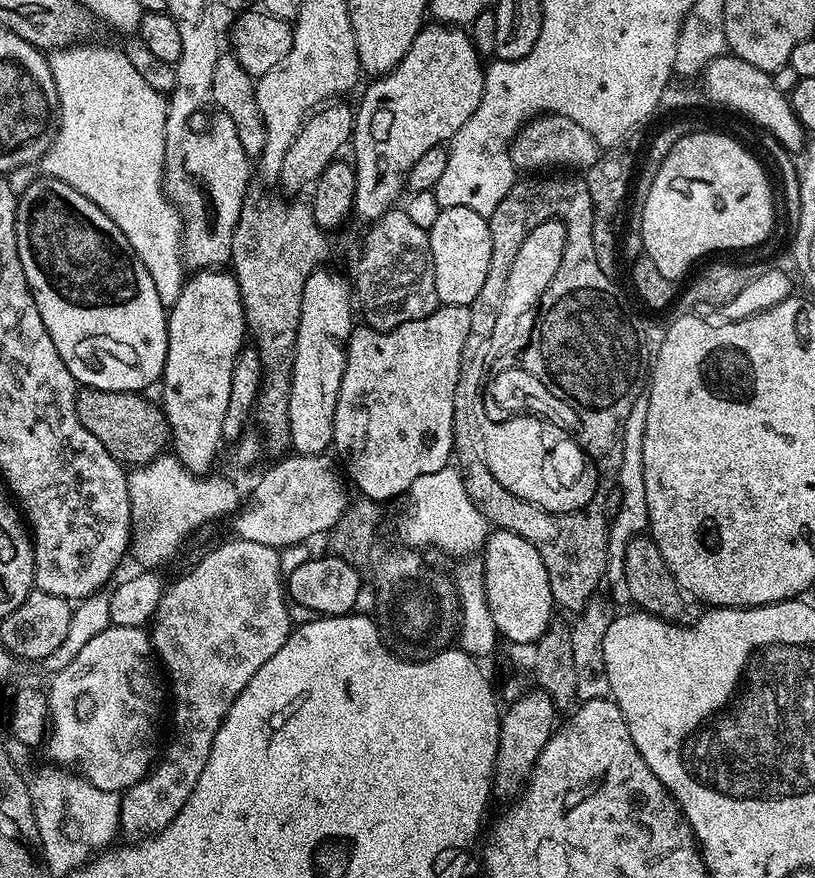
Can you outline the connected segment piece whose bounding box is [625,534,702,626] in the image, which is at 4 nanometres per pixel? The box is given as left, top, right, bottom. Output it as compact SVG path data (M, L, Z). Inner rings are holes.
M638 535L626 546L625 572L632 604L637 609L681 626L692 624L702 615L701 601L687 592L674 578L674 574L670 574L670 566L666 566L666 558L662 558L662 550L658 550L651 535Z

